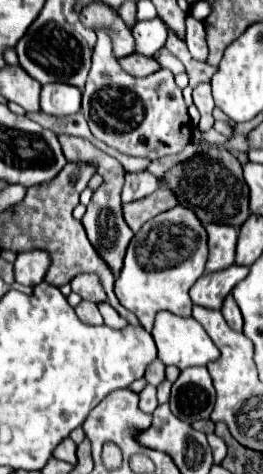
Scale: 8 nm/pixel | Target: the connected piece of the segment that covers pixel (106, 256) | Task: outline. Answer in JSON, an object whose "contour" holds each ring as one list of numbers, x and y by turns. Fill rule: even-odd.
{"contour":[[60,134,58,140,60,140,60,144,62,144,64,156,66,156,66,148,76,148,76,146,78,146,78,148,86,148,86,150,80,150,80,152,78,152,78,160,96,164,96,166,98,166,98,168,96,168,98,174,104,178,104,184,94,192,92,202,88,204,88,210,86,210,86,214,84,214,84,218,82,218,82,224,84,224,84,228,86,228,88,240,90,240,90,244,94,246,94,250,100,254,100,258,108,264,108,268,110,268,112,272,118,272,118,270,122,268,122,260,124,260,124,252,126,252,126,248,128,248,128,242,130,242,130,238,134,236,132,230,128,228,128,224,126,224,124,218,122,218,120,190,122,190,122,186,124,186,124,174,126,174,126,172,124,172,122,164,120,164,116,158,112,158,112,156,100,152,100,150,98,150,94,144,90,144,90,140,86,140,86,138],[68,142,72,142,72,144,68,144],[74,142,78,142,78,144,74,144]]}

